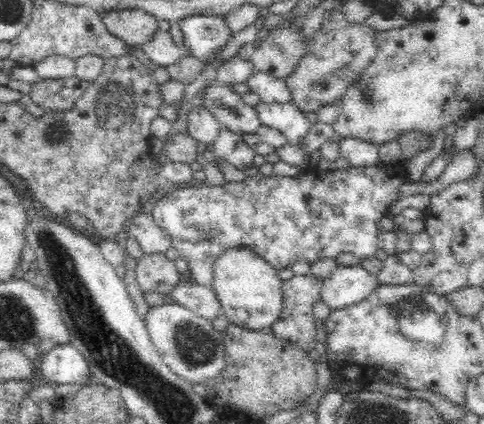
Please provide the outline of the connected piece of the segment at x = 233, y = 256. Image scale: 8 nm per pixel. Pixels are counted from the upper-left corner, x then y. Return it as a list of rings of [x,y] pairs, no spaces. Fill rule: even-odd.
[[[247,247],[226,250],[213,265],[214,289],[221,312],[229,323],[250,330],[271,327],[281,317],[284,307],[282,280],[264,258]]]

